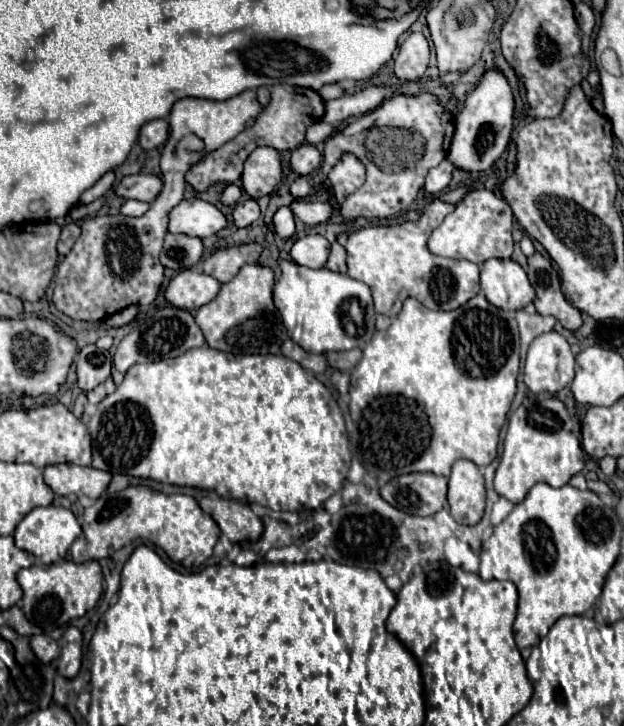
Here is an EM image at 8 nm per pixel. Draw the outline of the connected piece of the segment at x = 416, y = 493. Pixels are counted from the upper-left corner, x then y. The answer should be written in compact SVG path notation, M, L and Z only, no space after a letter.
M408 473L388 481L380 495L392 507L408 515L434 515L446 507L446 477L432 473Z

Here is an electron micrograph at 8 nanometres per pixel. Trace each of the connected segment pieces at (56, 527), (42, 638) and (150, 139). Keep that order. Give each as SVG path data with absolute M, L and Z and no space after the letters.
M48 505L48 507L36 507L32 509L16 527L14 531L14 541L16 541L16 547L40 557L44 563L56 563L60 559L66 557L70 545L74 543L74 539L82 533L74 513L70 509L64 509L64 507L54 507L54 505Z
M36 635L30 637L30 647L34 651L34 655L42 661L42 663L50 663L52 659L56 659L60 655L60 645L48 637L48 635Z
M156 119L156 121L148 121L144 123L144 127L140 129L138 135L138 145L142 149L154 149L154 147L162 147L168 139L168 121L166 119Z

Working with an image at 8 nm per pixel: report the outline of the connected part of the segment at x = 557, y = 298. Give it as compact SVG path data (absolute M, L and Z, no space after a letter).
M540 253L528 257L528 279L536 291L534 305L540 315L556 317L570 331L576 331L582 325L582 315L564 299L558 269L548 257Z

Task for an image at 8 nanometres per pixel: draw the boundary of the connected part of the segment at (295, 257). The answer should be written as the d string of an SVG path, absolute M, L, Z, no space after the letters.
M306 235L298 239L290 251L292 261L312 269L324 267L328 261L328 255L330 255L330 243L322 235Z

